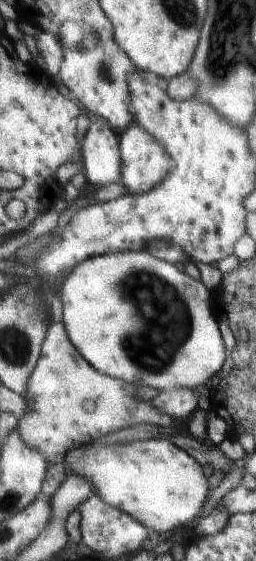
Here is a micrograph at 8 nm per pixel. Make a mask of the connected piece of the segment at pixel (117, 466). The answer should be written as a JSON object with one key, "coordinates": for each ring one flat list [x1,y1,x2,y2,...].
{"coordinates":[[164,438,109,446,98,441,71,451,64,460,70,473,93,483,94,494,135,517,159,538,181,531,188,523,196,521,212,493,202,463]]}

